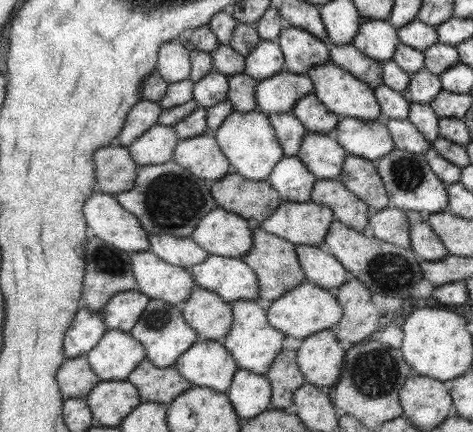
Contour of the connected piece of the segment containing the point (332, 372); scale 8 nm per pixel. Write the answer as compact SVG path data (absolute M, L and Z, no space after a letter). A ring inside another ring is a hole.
M325 329L302 339L296 349L296 363L305 383L326 389L338 381L344 354L334 332Z

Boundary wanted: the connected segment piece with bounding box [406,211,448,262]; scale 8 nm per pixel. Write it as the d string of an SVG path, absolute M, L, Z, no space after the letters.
M406 211L410 226L410 248L423 261L435 262L448 256L440 238L431 230L426 215L419 211Z

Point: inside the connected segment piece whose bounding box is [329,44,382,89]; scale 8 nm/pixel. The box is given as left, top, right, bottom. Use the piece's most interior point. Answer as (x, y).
(346, 56)

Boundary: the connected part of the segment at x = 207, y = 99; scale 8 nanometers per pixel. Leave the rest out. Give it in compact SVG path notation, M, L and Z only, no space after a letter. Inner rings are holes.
M211 70L193 84L192 99L200 108L206 110L228 98L227 93L228 76Z

